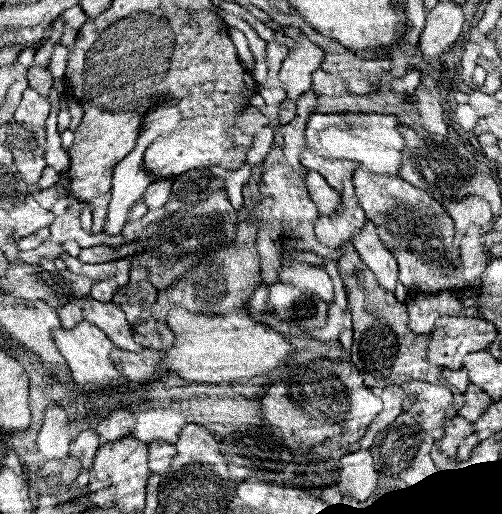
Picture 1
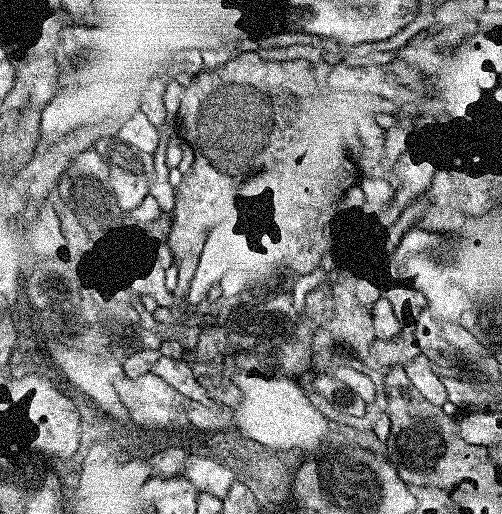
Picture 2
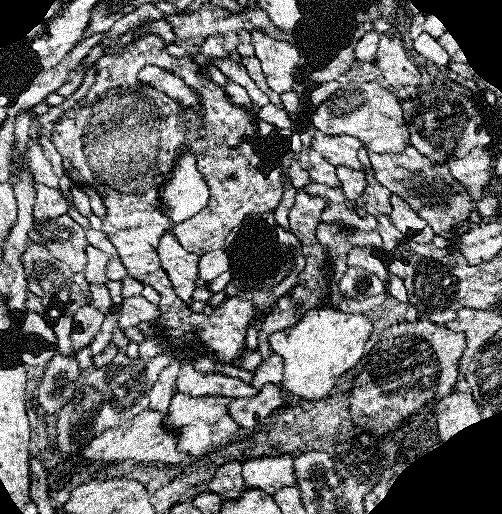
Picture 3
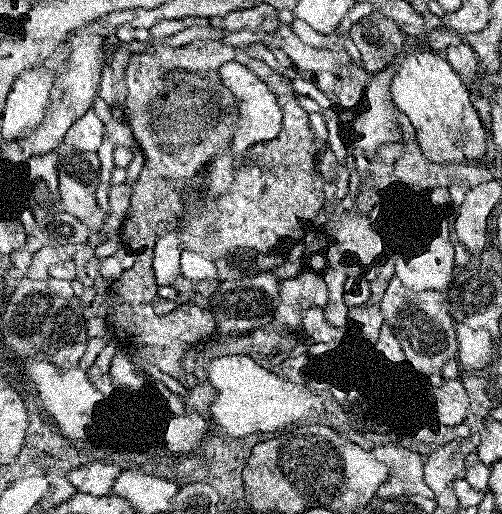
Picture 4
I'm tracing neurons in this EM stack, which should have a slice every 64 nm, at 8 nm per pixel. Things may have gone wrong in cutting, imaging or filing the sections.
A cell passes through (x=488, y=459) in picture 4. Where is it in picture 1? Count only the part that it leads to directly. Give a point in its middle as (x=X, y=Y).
(x=454, y=339)

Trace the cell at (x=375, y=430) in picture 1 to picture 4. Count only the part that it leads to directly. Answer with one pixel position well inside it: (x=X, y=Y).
(x=406, y=461)

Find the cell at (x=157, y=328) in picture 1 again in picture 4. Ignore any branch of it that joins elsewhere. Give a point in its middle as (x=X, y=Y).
(x=200, y=399)

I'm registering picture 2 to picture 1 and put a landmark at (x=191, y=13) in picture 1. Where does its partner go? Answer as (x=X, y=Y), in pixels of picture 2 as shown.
(x=294, y=98)

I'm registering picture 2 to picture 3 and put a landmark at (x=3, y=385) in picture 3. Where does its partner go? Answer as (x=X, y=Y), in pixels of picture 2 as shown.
(x=2, y=247)

